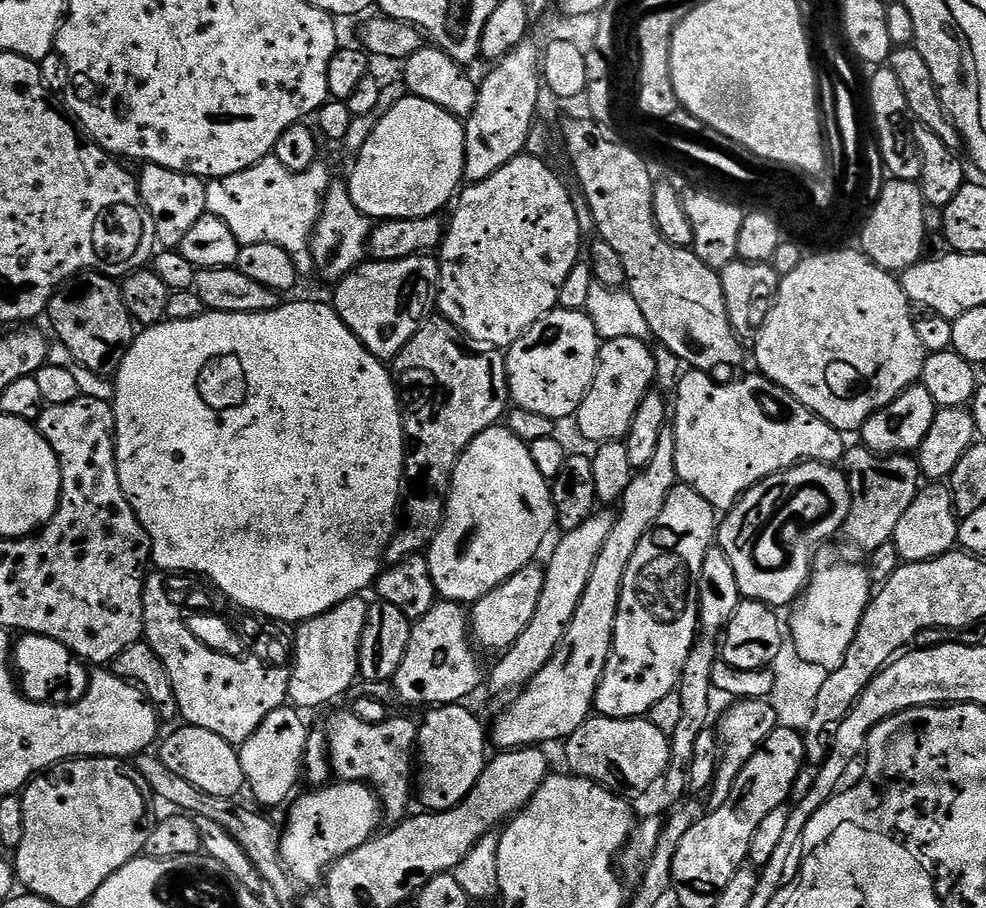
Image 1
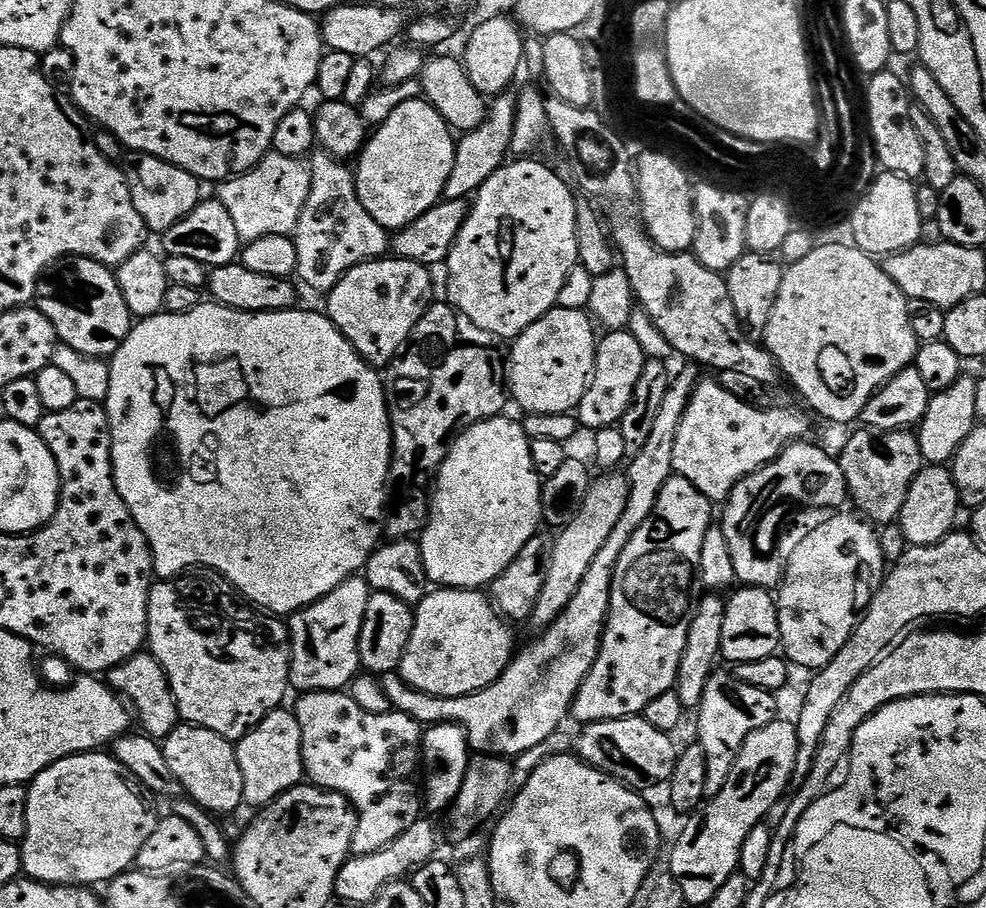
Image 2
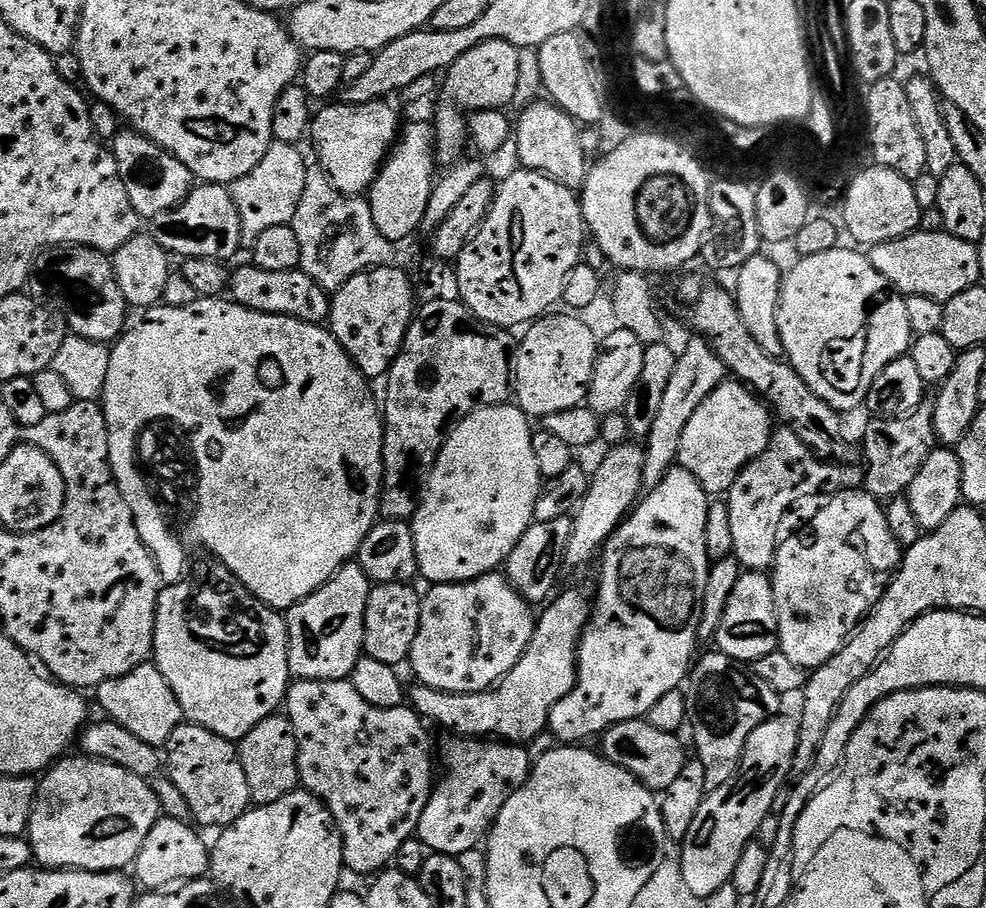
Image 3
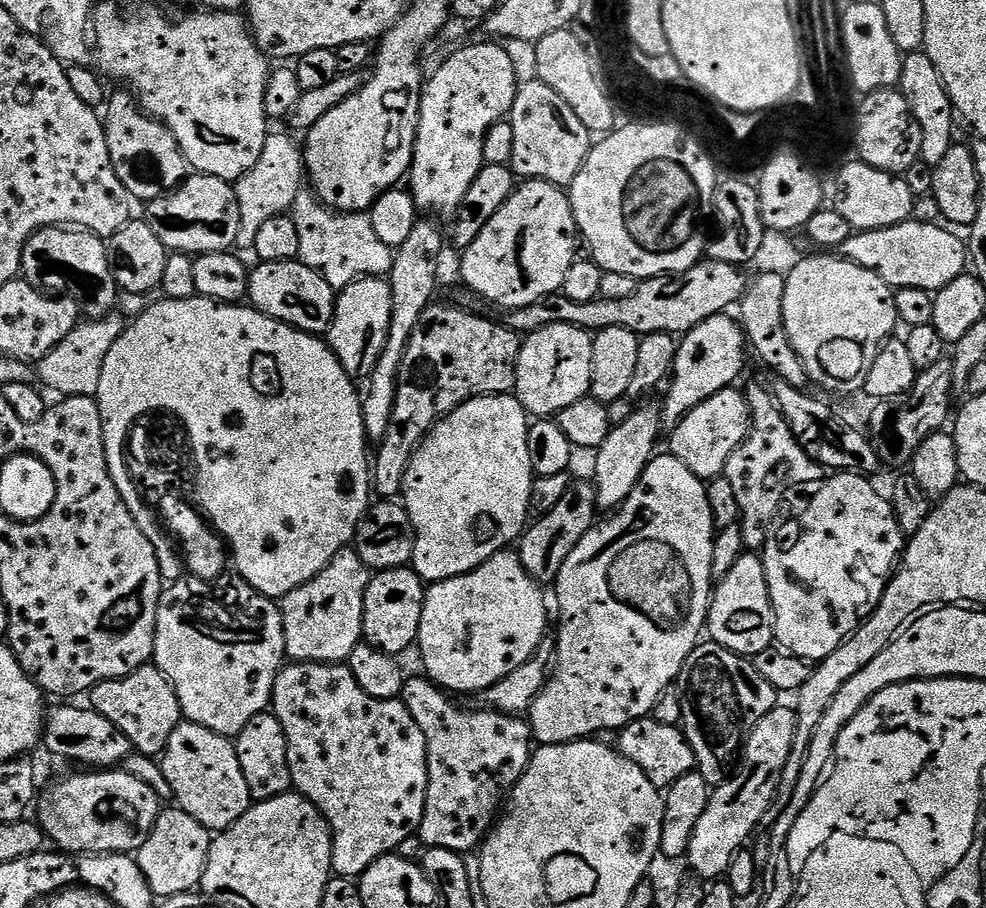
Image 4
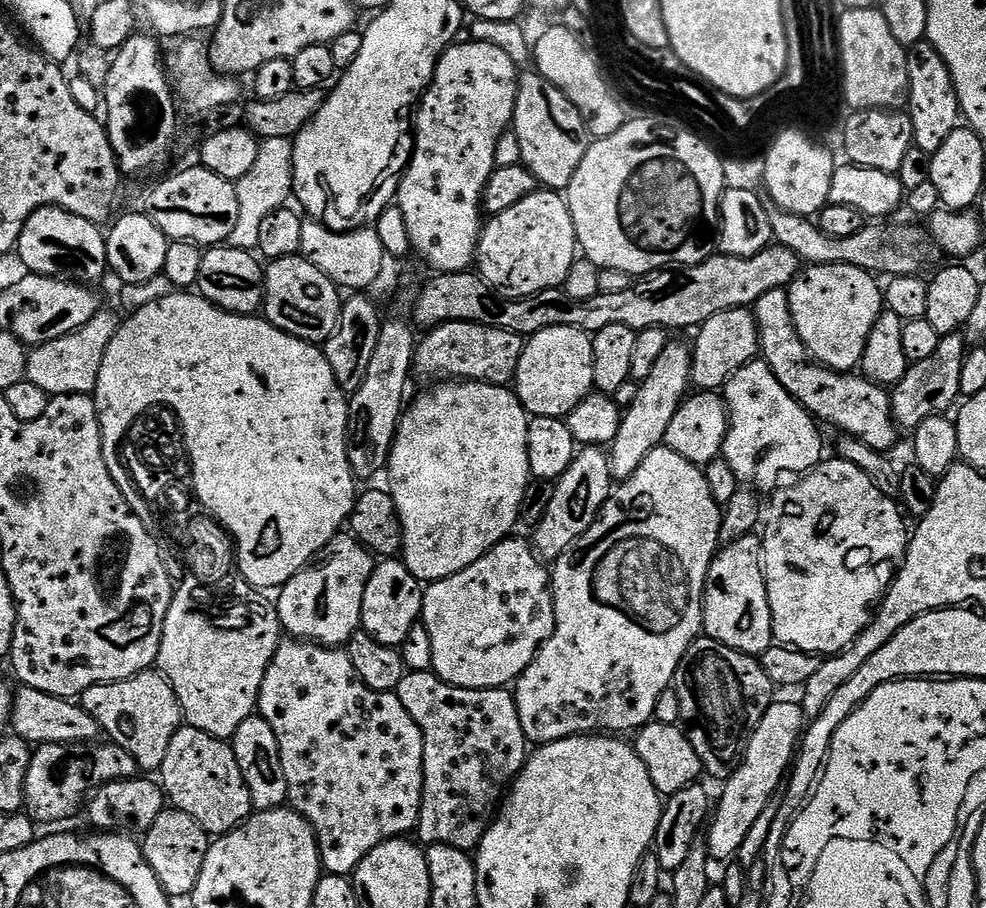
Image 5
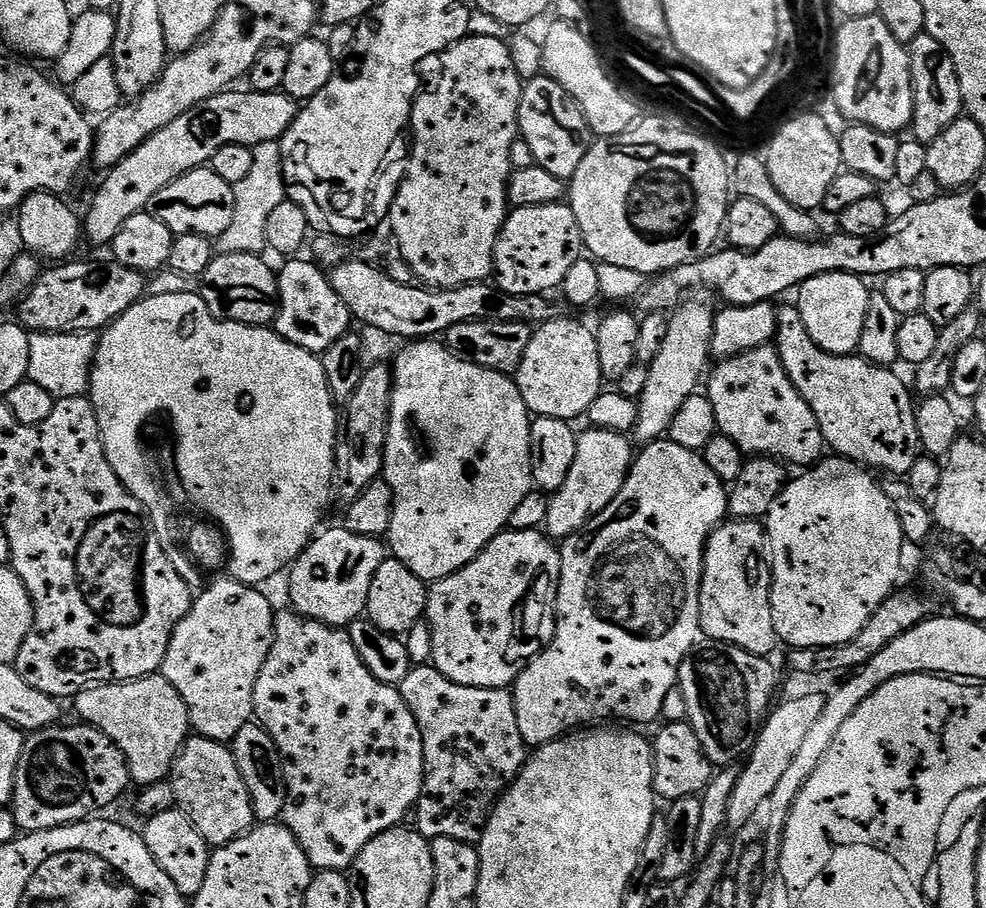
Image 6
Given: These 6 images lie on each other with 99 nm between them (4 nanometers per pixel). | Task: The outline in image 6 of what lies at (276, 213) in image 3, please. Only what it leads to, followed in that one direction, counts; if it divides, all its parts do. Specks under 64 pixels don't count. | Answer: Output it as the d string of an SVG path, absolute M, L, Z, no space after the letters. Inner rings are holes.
M262 142L252 149L254 163L246 173L246 178L234 186L234 218L230 226L218 238L218 248L221 253L246 254L263 253L268 248L266 242L266 222L271 212L286 198L284 186L284 171L282 170L282 154L277 142Z

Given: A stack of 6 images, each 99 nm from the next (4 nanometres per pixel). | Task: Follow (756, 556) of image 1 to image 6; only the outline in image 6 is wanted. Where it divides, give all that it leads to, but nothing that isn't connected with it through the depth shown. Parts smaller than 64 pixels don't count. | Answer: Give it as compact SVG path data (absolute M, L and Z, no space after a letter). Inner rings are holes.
M775 347L748 349L728 359L721 359L716 365L716 369L713 367L707 373L706 395L710 406L714 406L719 435L730 437L749 457L770 456L788 466L811 466L821 459L820 451L825 451L826 445L818 418L814 418L814 410L810 410L806 398L798 394L794 382L790 382Z

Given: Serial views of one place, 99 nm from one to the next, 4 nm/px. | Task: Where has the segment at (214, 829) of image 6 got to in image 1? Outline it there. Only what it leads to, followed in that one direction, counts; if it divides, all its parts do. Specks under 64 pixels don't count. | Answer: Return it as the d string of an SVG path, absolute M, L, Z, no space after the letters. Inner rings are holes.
M180 726L177 732L161 739L158 744L158 755L162 763L170 766L174 774L186 778L190 786L198 786L198 790L206 790L206 794L214 794L214 798L227 800L239 797L245 791L242 762L237 745L226 742L226 738L218 738L218 734L210 734L210 730Z

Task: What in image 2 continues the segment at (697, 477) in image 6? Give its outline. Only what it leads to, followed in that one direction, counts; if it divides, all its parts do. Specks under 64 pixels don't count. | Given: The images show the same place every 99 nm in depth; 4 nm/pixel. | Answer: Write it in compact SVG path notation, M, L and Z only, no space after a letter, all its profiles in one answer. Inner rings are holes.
M674 474L666 482L666 486L662 486L662 494L658 494L658 502L654 506L650 518L646 518L646 522L642 522L642 526L638 526L638 530L634 530L634 538L630 538L630 542L626 542L626 550L622 550L622 554L618 558L618 566L614 570L608 618L604 621L604 636L600 639L600 653L590 670L590 674L586 674L586 678L572 703L570 716L573 721L577 720L577 725L583 726L585 724L597 724L603 720L624 720L628 716L640 716L644 708L650 706L650 702L654 702L654 698L658 698L658 694L666 694L675 689L678 662L682 662L682 650L686 650L686 634L690 634L690 622L694 611L692 591L695 590L696 586L698 588L702 542L703 538L706 537L708 528L714 524L712 508L714 508L713 501L706 499L694 485L686 482L686 478Z

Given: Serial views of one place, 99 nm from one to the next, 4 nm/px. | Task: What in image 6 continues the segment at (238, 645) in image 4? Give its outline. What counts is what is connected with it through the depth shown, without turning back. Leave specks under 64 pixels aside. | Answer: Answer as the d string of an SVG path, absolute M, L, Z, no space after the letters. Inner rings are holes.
M216 578L204 593L197 595L192 601L192 608L178 622L174 634L170 638L170 646L166 650L162 674L182 694L182 702L188 707L188 723L191 731L208 740L231 742L253 719L252 703L254 702L254 686L258 682L258 674L270 654L270 646L274 642L274 607L263 596L259 587L251 584L240 584L231 578Z

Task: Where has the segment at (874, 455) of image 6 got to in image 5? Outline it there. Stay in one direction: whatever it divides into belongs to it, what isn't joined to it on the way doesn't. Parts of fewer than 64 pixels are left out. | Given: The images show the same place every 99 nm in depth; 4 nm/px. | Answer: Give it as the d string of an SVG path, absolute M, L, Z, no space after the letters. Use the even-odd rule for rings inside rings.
M788 288L766 290L754 305L759 340L759 355L774 370L774 378L817 421L825 420L841 428L844 436L866 442L874 450L887 453L896 444L898 429L892 417L892 397L887 387L868 380L863 374L833 372L812 359L794 326Z

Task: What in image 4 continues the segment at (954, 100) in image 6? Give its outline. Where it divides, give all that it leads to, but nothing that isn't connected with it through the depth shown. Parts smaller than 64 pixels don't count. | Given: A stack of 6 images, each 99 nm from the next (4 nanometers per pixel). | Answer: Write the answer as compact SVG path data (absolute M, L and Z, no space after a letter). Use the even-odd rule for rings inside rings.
M923 50L909 52L904 56L898 90L904 95L906 102L910 102L910 110L922 130L920 160L934 169L952 149L954 143L952 131L956 128L958 116L953 109L950 94L942 82L942 74L938 74L938 66L934 66L934 62L930 62L927 52Z

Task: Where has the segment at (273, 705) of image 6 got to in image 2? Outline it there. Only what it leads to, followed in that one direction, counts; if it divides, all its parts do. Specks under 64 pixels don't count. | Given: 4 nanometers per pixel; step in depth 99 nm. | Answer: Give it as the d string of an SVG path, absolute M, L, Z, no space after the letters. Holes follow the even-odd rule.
M344 690L339 692L305 692L299 699L300 701L294 705L294 711L298 718L298 726L302 726L302 758L304 759L304 771L307 779L318 788L342 794L348 800L349 805L356 810L356 829L352 835L352 856L358 857L374 854L386 846L390 846L390 842L394 842L402 833L410 830L410 826L414 826L422 816L422 812L420 812L420 810L422 811L422 788L418 783L418 769L422 764L422 725L414 718L410 718L406 714L395 710L386 714L370 714L370 710L362 710L362 706L358 706L358 702L354 702L354 698Z

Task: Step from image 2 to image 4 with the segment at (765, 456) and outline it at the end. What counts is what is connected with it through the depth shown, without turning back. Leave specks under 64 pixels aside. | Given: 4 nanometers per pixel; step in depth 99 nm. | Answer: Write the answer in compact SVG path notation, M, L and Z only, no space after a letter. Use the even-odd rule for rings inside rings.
M731 386L719 390L713 397L706 398L704 402L696 406L686 414L677 424L676 428L671 429L668 440L667 451L671 455L677 456L699 480L711 482L718 476L724 475L726 462L730 462L730 454L738 450L738 446L744 442L748 436L748 429L752 426L752 412L748 409L748 398L743 391L739 392L739 387Z

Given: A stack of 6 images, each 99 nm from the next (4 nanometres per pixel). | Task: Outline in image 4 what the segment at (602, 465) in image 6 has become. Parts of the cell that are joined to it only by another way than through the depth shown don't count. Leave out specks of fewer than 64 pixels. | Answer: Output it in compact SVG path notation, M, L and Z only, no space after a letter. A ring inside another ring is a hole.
M569 483L558 498L558 502L551 505L547 511L548 513L536 525L533 523L518 541L518 555L522 566L541 586L555 585L558 574L562 570L562 562L570 558L570 550L574 550L574 546L578 546L580 539L588 533L593 524L597 523L598 505L595 483Z

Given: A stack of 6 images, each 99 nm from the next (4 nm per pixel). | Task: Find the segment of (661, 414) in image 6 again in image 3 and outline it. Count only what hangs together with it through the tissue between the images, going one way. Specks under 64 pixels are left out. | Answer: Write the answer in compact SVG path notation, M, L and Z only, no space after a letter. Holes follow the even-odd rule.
M625 442L607 449L604 461L596 468L596 473L590 476L588 493L579 506L584 516L575 515L571 538L567 540L564 551L564 561L567 565L578 566L588 562L603 547L622 524L625 518L636 507L641 499L640 487L644 484L644 466L646 467L646 452L639 443Z

